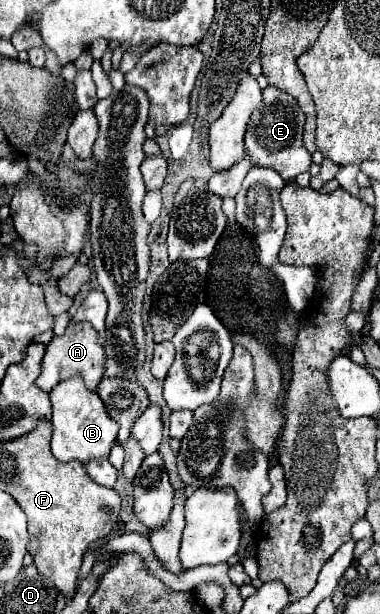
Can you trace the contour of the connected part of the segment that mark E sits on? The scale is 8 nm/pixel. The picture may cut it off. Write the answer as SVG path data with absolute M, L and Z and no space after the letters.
M268 85L262 91L262 105L252 113L250 125L246 127L244 147L252 165L270 165L280 173L282 179L292 181L296 175L304 173L312 165L312 155L302 145L304 113L298 103L284 91Z

